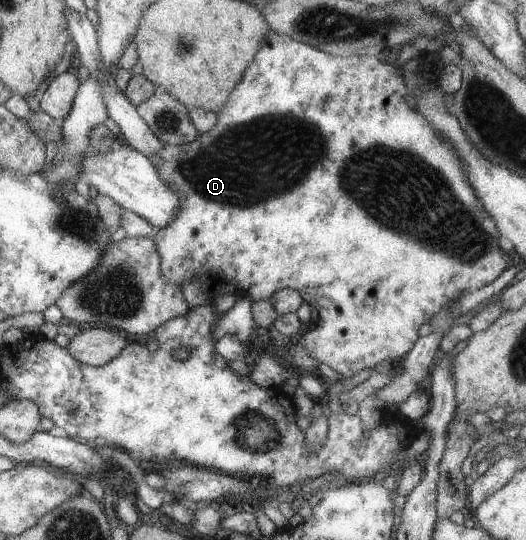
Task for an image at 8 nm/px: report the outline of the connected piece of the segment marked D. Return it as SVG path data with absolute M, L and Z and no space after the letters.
M270 30L266 36L265 40L262 41L258 54L254 57L250 66L243 72L243 77L233 88L228 102L226 102L225 107L219 112L216 124L208 132L199 133L191 143L178 146L165 145L162 152L159 154L159 164L156 168L158 169L159 175L163 178L163 181L166 181L171 186L171 189L179 196L179 199L181 200L181 209L178 212L178 216L176 216L166 228L157 230L157 233L152 240L156 243L157 251L160 255L161 277L167 283L175 284L182 288L182 284L188 284L188 282L198 286L199 283L197 280L200 276L210 280L208 284L212 284L210 286L211 292L202 294L204 301L212 302L216 294L234 295L237 298L250 298L252 302L268 301L269 298L280 289L289 288L298 291L302 295L303 300L312 306L312 308L314 308L314 304L316 304L316 316L314 316L314 320L308 324L310 330L308 329L308 333L299 338L298 343L304 345L311 352L313 359L327 364L332 370L336 370L345 381L349 382L354 374L358 374L358 372L365 368L381 367L381 364L388 361L402 359L409 350L412 350L412 347L420 338L418 329L422 324L430 323L434 317L444 311L445 307L459 295L465 294L468 291L474 292L479 288L482 288L482 286L488 286L488 284L494 282L502 272L509 268L509 260L505 259L505 253L500 248L498 227L485 211L483 204L479 201L476 191L468 180L462 159L453 149L453 146L446 139L443 139L443 136L439 135L439 132L426 120L426 118L424 118L424 116L422 116L422 114L420 114L420 111L415 111L412 104L405 99L405 95L407 94L407 88L405 87L404 82L405 74L402 71L397 70L394 62L392 64L382 64L382 62L378 61L374 56L368 55L337 57L311 47L310 45L298 42L290 37L279 35L272 30Z

